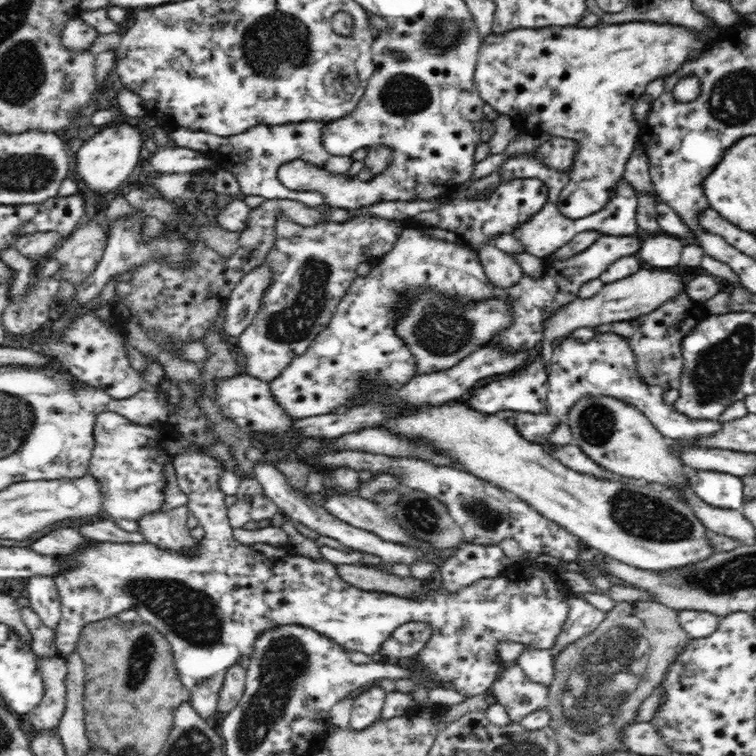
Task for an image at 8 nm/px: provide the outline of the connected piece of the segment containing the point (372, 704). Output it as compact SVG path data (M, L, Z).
M378 684L355 696L350 728L359 731L378 721L386 697L387 693Z

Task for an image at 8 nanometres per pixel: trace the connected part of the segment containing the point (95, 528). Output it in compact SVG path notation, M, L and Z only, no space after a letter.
M105 517L89 524L71 525L87 540L100 542L142 542L144 537L140 532L127 532L116 525L112 518Z

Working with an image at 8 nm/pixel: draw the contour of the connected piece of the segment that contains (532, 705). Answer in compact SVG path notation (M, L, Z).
M516 664L510 665L500 679L494 679L490 688L498 703L502 703L510 715L510 723L518 723L531 712L546 709L549 704L549 687L542 686L542 682L534 682Z

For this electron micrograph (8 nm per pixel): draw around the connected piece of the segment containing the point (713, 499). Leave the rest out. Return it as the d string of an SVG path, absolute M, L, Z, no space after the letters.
M712 470L692 472L689 480L694 493L706 504L742 510L744 490L740 477Z

